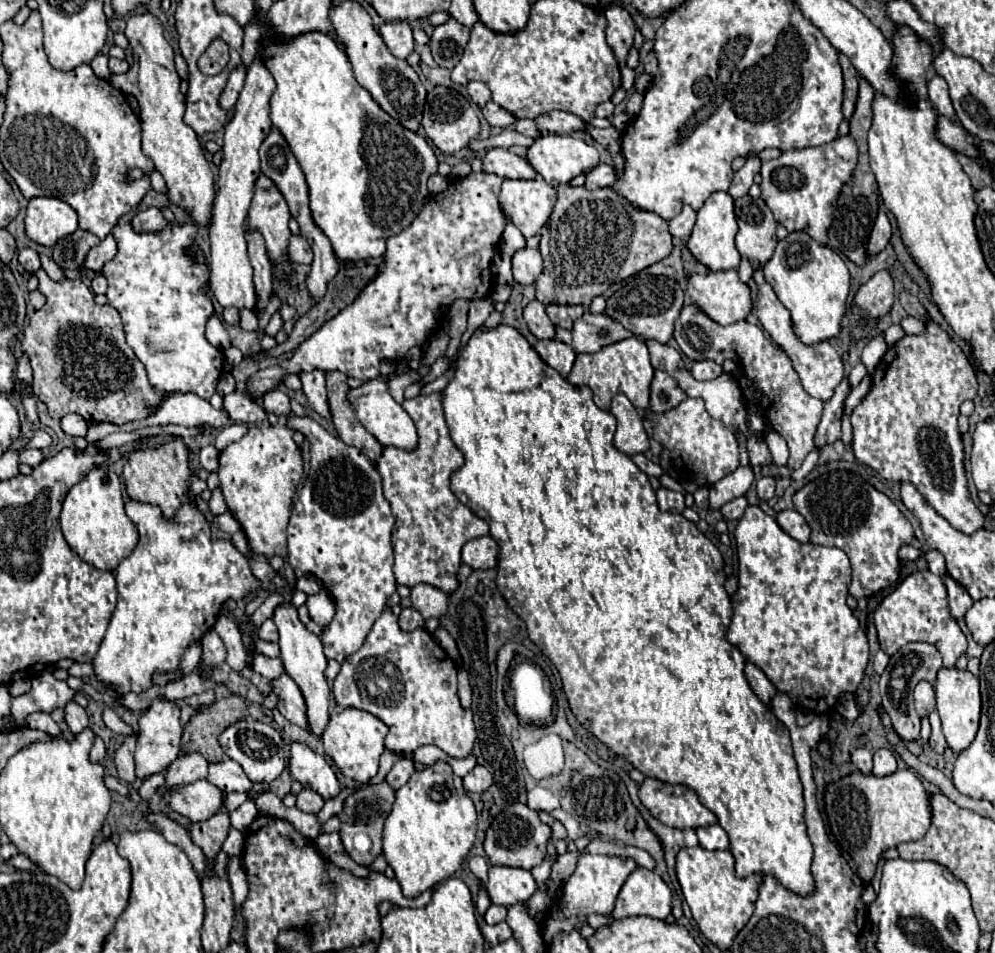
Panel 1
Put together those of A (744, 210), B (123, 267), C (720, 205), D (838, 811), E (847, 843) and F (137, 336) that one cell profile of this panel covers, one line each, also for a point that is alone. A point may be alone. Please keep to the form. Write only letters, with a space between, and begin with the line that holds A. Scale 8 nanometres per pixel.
A
B F
C
D E

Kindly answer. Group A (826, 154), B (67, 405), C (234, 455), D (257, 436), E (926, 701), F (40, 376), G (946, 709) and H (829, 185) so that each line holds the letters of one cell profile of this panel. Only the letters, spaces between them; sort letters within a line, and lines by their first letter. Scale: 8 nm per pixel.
A H
B F
C D
E
G

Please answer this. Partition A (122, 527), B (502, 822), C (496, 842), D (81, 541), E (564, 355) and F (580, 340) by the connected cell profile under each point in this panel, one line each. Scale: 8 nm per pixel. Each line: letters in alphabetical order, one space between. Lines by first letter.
A D
B C
E
F

